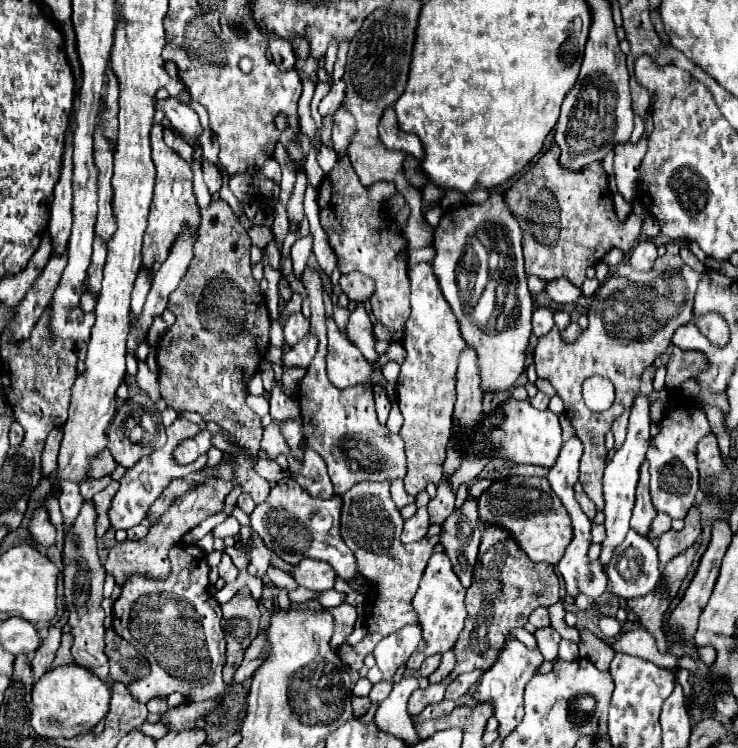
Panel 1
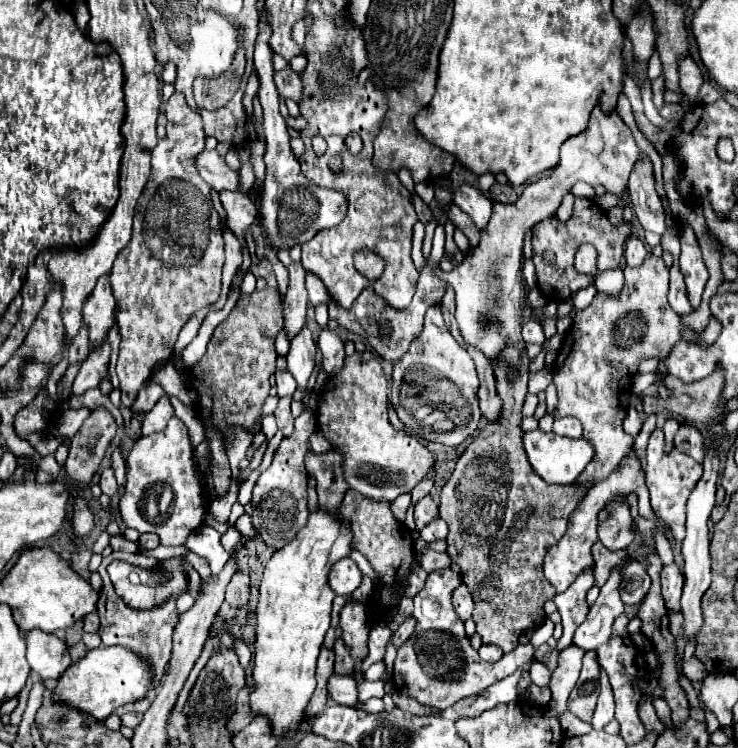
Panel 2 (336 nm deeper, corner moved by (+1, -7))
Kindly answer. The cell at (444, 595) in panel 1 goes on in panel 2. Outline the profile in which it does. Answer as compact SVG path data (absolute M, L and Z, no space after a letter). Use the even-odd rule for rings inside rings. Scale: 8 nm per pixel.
M450 568L434 570L428 574L426 586L414 596L414 616L416 630L412 636L398 648L398 656L394 660L392 682L398 692L416 698L420 704L430 706L440 712L454 706L458 700L482 692L486 686L510 676L522 664L532 660L534 646L532 642L518 644L510 654L500 658L498 662L482 662L478 650L472 648L462 618L456 614L452 606L452 592L462 584L458 572Z

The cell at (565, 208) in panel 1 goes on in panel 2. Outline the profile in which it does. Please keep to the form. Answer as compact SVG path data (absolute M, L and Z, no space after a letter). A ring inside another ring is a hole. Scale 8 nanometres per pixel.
M576 198L574 212L568 222L558 222L556 218L546 218L534 226L532 232L532 260L536 266L536 282L540 292L554 302L562 302L572 298L578 290L594 284L594 276L578 274L574 270L574 254L580 244L592 244L598 250L598 272L614 270L620 266L624 256L624 244L630 236L630 224L612 226L606 214L598 208L598 204L590 198Z

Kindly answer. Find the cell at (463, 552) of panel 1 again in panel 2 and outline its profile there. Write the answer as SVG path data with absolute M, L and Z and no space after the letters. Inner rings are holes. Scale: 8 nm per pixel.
M460 584L460 586L454 590L452 602L454 602L454 608L456 608L456 612L460 614L462 620L468 620L468 618L472 616L474 600L472 600L472 594L470 594L470 590L466 588L466 584Z

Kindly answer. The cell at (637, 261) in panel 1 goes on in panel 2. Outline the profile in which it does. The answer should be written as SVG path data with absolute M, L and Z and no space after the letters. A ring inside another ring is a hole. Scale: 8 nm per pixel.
M630 236L628 242L626 242L626 248L624 248L624 258L626 258L626 264L636 268L636 266L642 266L644 258L646 258L648 250L644 246L644 242L636 236Z

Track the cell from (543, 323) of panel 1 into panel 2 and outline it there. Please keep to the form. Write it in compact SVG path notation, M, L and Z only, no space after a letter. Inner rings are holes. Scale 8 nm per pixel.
M528 320L522 326L522 336L524 336L524 342L530 342L530 344L544 344L544 340L546 340L542 326L536 320Z

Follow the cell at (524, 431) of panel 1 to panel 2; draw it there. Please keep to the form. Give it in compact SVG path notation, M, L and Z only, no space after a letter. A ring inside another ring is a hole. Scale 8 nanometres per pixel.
M526 432L524 434L524 450L528 454L528 460L534 468L534 472L548 484L574 484L586 464L594 458L594 446L586 438L564 438L554 432Z

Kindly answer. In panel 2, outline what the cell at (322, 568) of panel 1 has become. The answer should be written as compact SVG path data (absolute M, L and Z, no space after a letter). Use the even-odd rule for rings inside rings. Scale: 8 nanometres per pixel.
M344 558L340 562L334 564L334 568L330 570L330 576L328 576L328 582L330 582L330 588L340 594L340 596L348 596L352 594L360 582L362 582L362 572L358 570L356 562L350 560L350 558Z

